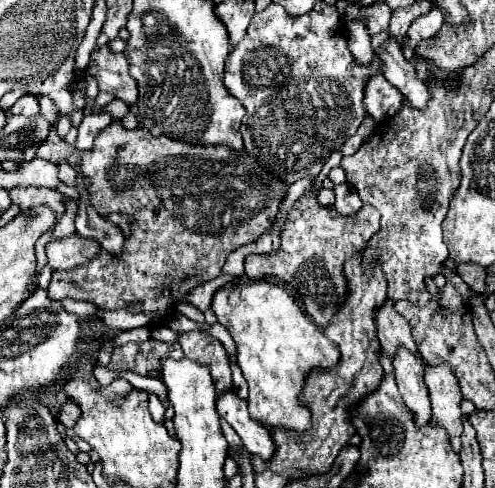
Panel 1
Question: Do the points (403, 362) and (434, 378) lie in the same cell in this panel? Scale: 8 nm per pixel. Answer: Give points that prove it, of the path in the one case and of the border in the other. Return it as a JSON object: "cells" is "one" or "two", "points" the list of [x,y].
{"cells":"two","points":[[426,364],[424,370],[424,382],[425,385],[427,385],[427,389],[429,390],[429,401],[431,402],[432,420]]}

